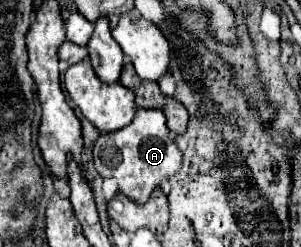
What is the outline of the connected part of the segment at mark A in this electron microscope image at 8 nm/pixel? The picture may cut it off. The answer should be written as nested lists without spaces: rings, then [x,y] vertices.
[[[138,109],[130,125],[104,133],[94,145],[94,165],[102,177],[114,177],[118,187],[130,199],[144,203],[148,195],[162,183],[162,179],[172,177],[182,163],[182,153],[170,137],[166,127],[166,117],[156,109]]]

